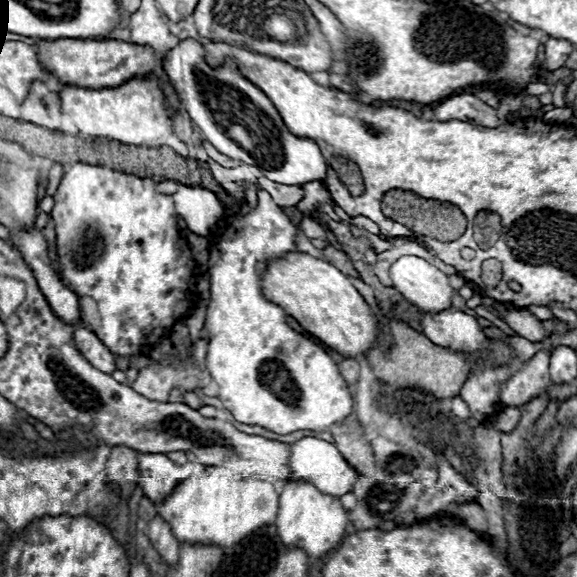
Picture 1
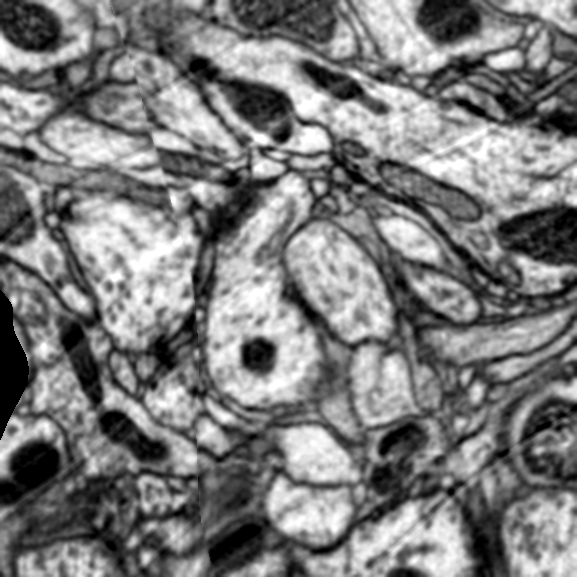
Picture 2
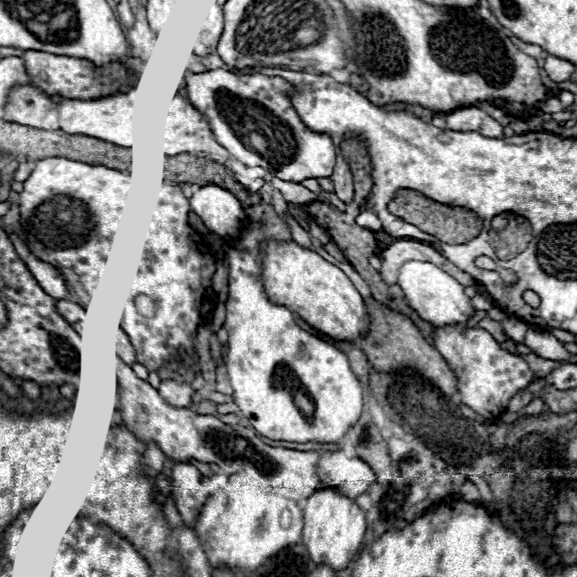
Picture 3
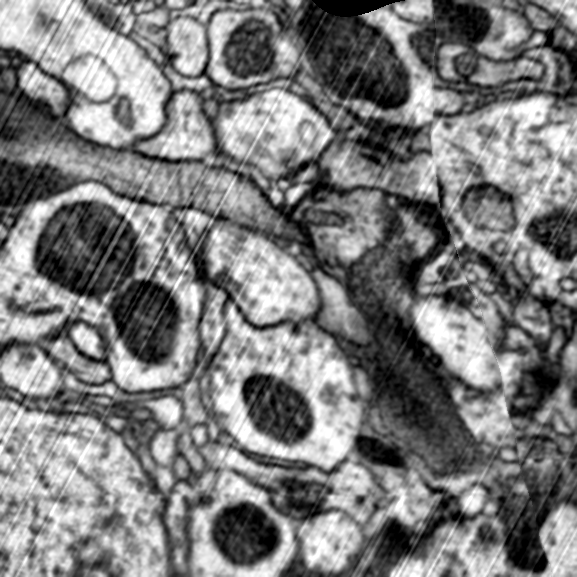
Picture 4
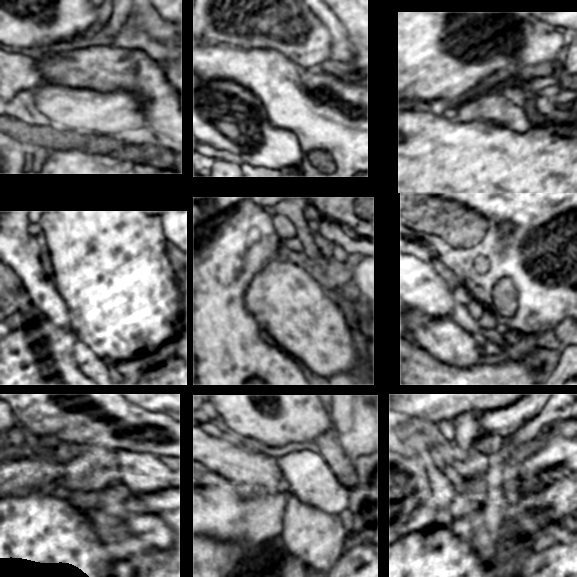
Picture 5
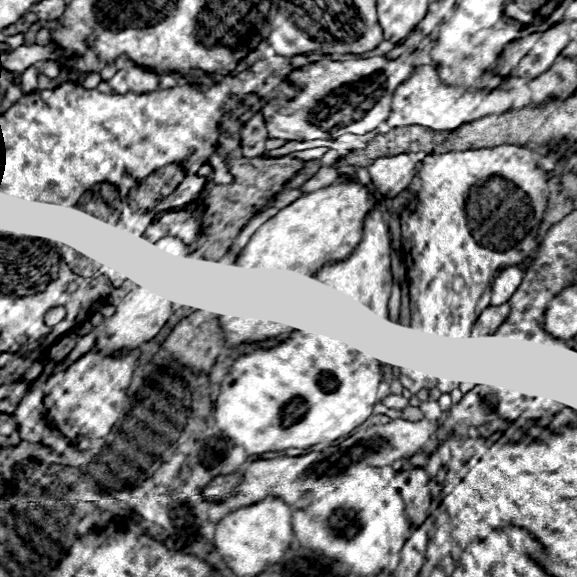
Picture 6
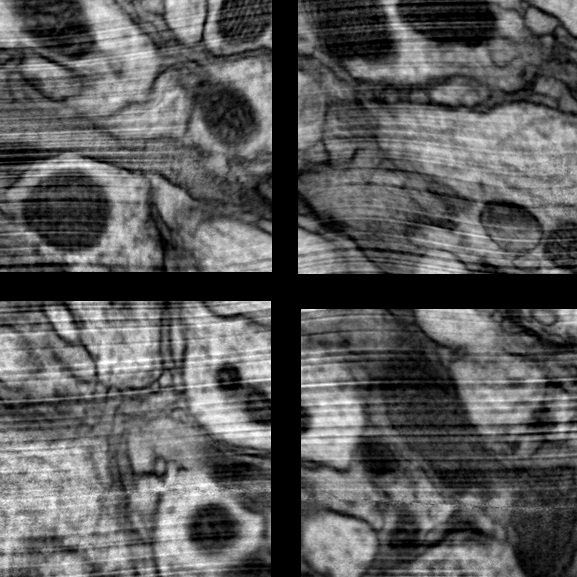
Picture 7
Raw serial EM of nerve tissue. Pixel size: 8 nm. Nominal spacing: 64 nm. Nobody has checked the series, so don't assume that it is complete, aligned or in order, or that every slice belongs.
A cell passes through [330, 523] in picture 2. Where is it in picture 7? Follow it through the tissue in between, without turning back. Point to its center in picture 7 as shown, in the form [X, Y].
[340, 547]

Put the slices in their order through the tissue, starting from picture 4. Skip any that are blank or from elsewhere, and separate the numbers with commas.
4, 7, 6, 3, 1, 5, 2

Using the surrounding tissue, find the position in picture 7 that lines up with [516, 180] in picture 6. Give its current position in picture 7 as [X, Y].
[55, 180]

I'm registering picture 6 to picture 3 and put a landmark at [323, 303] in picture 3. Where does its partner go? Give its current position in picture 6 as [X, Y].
[280, 262]

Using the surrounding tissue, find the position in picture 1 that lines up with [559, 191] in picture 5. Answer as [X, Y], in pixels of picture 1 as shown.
[534, 180]

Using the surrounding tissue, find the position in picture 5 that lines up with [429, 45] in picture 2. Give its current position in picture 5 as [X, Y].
[456, 60]

